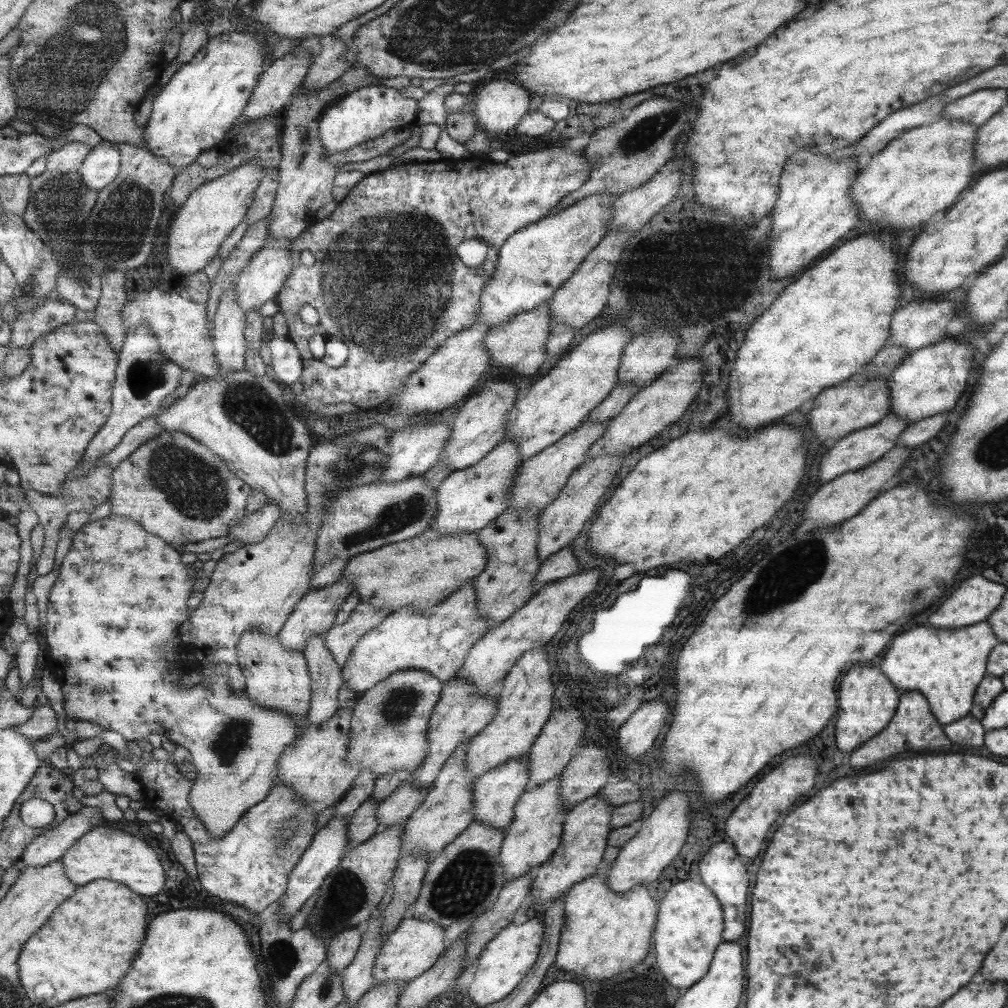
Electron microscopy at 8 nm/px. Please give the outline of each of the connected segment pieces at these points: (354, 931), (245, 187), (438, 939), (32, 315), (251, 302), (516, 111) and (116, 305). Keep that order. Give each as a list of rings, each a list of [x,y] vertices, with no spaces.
[[[358,926],[348,928],[340,934],[334,934],[330,938],[330,944],[327,946],[326,963],[330,970],[344,972],[348,965],[355,960],[356,953],[359,952],[360,944],[363,942],[363,935],[360,934]]]
[[[258,162],[239,166],[230,174],[199,186],[180,207],[168,235],[168,262],[180,276],[202,270],[216,256],[224,238],[245,219],[254,198],[254,190],[264,177],[262,169]]]
[[[405,916],[400,920],[396,930],[393,930],[384,940],[383,948],[376,957],[375,972],[372,976],[375,978],[375,984],[384,984],[384,982],[412,982],[426,970],[439,961],[443,952],[444,935],[446,928],[440,926],[434,920],[420,920],[412,916]]]
[[[50,298],[44,306],[32,312],[24,312],[12,328],[11,347],[13,350],[33,347],[45,334],[50,334],[59,326],[75,322],[78,306],[61,298]]]
[[[268,238],[266,244],[250,258],[236,278],[236,304],[244,310],[250,312],[252,308],[260,308],[268,300],[278,296],[279,292],[287,284],[287,278],[291,274],[293,266],[293,252],[290,252],[292,242],[288,240],[274,240]]]
[[[508,78],[485,84],[472,113],[479,129],[495,134],[516,129],[528,113],[531,100],[530,93],[519,85]]]
[[[114,270],[114,272],[110,272],[105,277],[105,282],[101,303],[96,310],[95,321],[100,324],[100,328],[108,336],[112,348],[118,352],[118,356],[121,356],[126,334],[124,305],[128,302],[125,292],[126,271]]]

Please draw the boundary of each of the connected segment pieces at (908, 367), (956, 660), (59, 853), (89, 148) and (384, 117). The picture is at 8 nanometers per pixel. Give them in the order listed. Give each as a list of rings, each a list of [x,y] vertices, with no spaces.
[[[948,335],[940,343],[914,350],[894,369],[888,378],[888,388],[892,390],[891,414],[913,423],[935,416],[936,412],[948,412],[958,404],[970,376],[970,360],[975,350],[970,343],[958,344],[946,338]]]
[[[987,621],[956,629],[916,628],[902,636],[896,636],[896,642],[892,642],[890,650],[886,652],[880,670],[884,670],[888,681],[896,690],[904,690],[905,693],[918,690],[926,696],[928,702],[932,702],[932,710],[936,710],[936,718],[940,718],[945,726],[971,714],[974,695],[980,682],[987,676],[988,657],[999,643],[995,631]]]
[[[85,806],[84,810],[72,814],[60,826],[52,828],[40,836],[34,844],[26,849],[26,853],[15,864],[21,874],[32,866],[48,866],[64,858],[70,848],[88,834],[88,831],[99,827],[104,822],[104,812],[94,806]]]
[[[72,142],[66,144],[57,151],[52,152],[48,157],[46,169],[61,173],[76,172],[81,170],[93,151],[94,144],[84,142]]]
[[[385,86],[360,88],[329,103],[319,123],[320,144],[328,153],[342,152],[378,138],[390,128],[410,128],[416,120],[416,101],[404,98],[398,90]]]

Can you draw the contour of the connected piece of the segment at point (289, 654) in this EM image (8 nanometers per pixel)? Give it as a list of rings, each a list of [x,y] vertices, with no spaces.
[[[254,626],[244,630],[240,636],[238,653],[239,665],[247,677],[247,696],[252,700],[252,704],[274,708],[292,716],[298,726],[296,734],[304,734],[310,726],[307,712],[311,708],[312,696],[311,672],[308,670],[307,656],[304,652],[286,650],[278,642],[278,636],[266,636],[258,630],[258,626]]]

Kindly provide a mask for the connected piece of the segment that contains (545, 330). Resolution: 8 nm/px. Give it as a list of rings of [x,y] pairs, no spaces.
[[[550,299],[540,304],[534,310],[520,312],[512,316],[508,322],[492,326],[488,330],[486,339],[483,340],[484,348],[488,350],[488,356],[492,360],[492,366],[508,370],[510,376],[526,378],[538,372],[540,364],[546,360],[547,340],[551,336],[552,314],[550,314]]]

